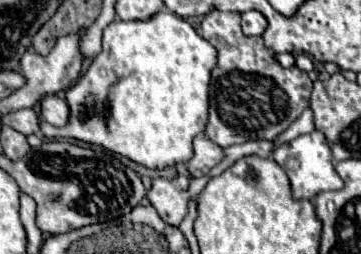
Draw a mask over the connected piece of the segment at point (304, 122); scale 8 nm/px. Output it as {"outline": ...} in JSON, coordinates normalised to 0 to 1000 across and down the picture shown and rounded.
{"outline":[[[853,421],[839,437],[828,472],[817,472],[817,488],[806,488],[806,496],[778,528],[778,535],[767,535],[762,575],[812,551],[823,528],[845,528],[845,520],[867,520],[867,512],[873,512],[870,453],[864,429]]]}

